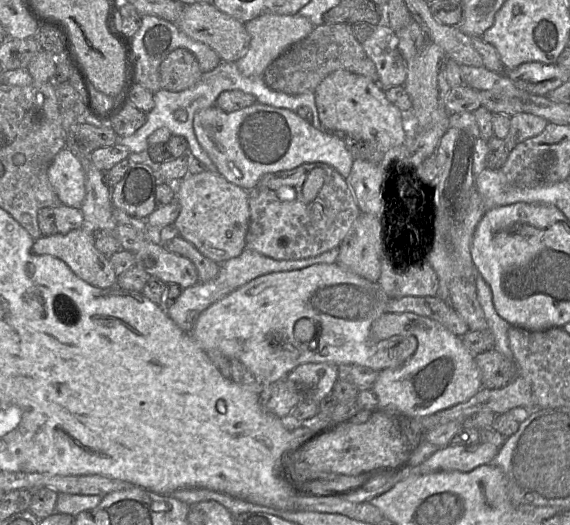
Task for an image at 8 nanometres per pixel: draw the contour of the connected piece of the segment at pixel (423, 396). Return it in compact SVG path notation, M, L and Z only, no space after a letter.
M412 312L383 313L371 326L374 341L389 339L396 335L414 336L417 348L400 367L378 372L373 384L378 409L385 410L391 418L403 422L413 418L433 415L469 400L481 388L481 373L474 356L456 336L440 323Z

